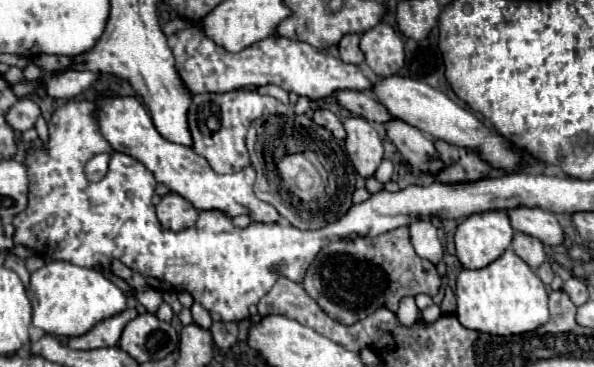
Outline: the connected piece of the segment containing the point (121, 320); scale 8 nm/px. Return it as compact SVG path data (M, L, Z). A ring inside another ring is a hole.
M126 308L124 312L106 318L102 322L98 322L90 332L86 332L84 336L78 338L70 338L66 340L66 344L74 350L94 350L94 348L108 348L108 346L118 346L120 342L120 334L124 330L124 326L136 318L138 312L134 308Z

